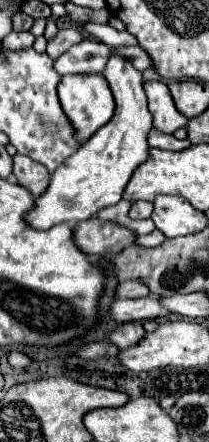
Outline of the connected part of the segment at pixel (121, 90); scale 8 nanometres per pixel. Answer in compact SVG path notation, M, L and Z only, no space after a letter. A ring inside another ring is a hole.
M111 54L103 76L115 96L115 116L53 172L47 192L35 200L35 208L27 214L27 222L37 230L49 230L61 222L81 222L101 208L117 204L133 170L149 158L147 134L153 128L153 118L147 110L141 72L135 70L129 60ZM63 200L71 200L73 206L65 208Z

